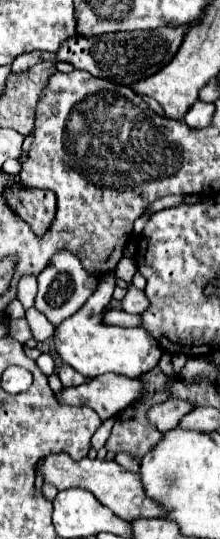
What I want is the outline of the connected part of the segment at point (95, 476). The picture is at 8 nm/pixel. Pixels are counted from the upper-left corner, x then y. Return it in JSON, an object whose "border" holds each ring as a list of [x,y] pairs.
{"border":[[[52,453],[38,461],[36,473],[44,477],[44,483],[54,485],[58,491],[80,487],[96,495],[96,499],[112,509],[122,519],[138,519],[138,517],[162,517],[162,509],[158,509],[158,503],[148,499],[142,491],[138,475],[130,475],[130,471],[118,467],[114,461],[100,461],[100,459],[80,459],[74,461],[68,453]]]}

